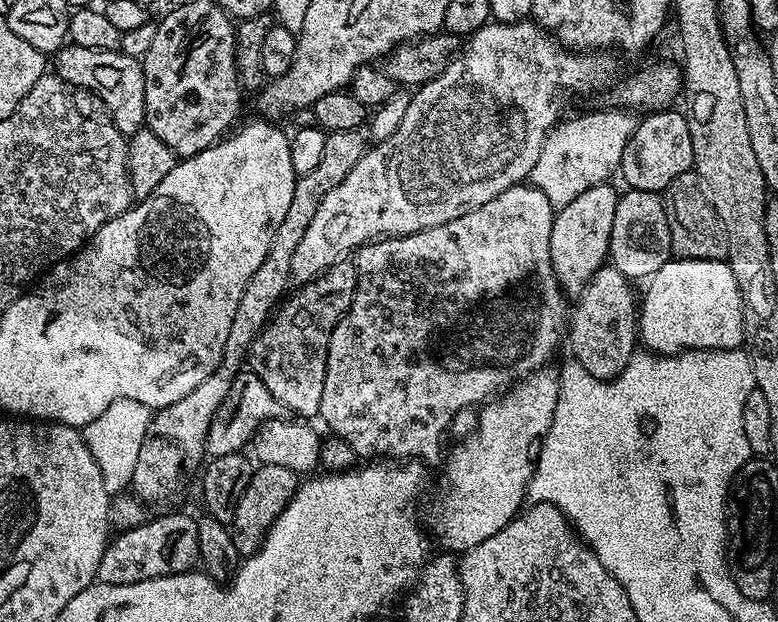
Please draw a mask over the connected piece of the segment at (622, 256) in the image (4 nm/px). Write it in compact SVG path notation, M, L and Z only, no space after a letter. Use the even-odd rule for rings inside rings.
M628 190L617 199L614 226L610 230L608 255L611 267L619 270L629 281L651 278L667 260L673 259L670 234L670 209L665 197L658 192Z

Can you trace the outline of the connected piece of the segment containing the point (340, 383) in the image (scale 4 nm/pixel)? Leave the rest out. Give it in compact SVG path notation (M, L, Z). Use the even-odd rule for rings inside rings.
M521 182L515 184L512 188L508 188L502 194L498 194L498 198L494 198L490 202L486 202L482 207L475 208L472 212L462 214L450 222L439 224L433 228L427 228L421 232L415 232L409 236L390 236L374 240L359 249L354 256L354 263L356 265L356 293L352 299L351 306L346 310L346 314L338 322L338 326L334 326L334 330L330 334L328 353L326 354L326 382L322 382L322 402L320 403L318 416L319 419L324 419L325 426L329 428L327 431L333 436L345 440L346 443L348 443L356 452L357 457L387 458L392 462L423 462L425 465L431 466L436 459L438 459L437 461L441 459L440 447L444 444L444 431L447 430L448 423L450 423L451 420L463 410L463 408L468 408L471 404L476 404L475 406L483 405L485 402L493 399L497 394L503 393L505 389L513 383L514 375L512 376L512 372L518 371L520 364L528 363L532 364L528 366L540 366L545 362L551 361L548 359L551 358L552 351L559 346L560 340L562 344L562 337L566 332L566 310L564 314L564 300L566 301L566 298L562 293L560 283L556 280L554 266L552 265L552 259L550 258L550 250L552 249L550 246L550 230L552 229L553 215L554 209L550 202L550 198L546 198L546 194L542 194L540 188L532 187L531 183Z

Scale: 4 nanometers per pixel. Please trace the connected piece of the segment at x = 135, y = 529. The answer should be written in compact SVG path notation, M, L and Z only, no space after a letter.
M168 512L165 516L156 516L153 520L127 527L121 536L113 535L102 554L102 562L98 562L96 580L102 584L126 586L134 582L146 582L150 578L173 576L175 572L191 572L197 567L200 551L198 550L198 526L193 517L184 512Z

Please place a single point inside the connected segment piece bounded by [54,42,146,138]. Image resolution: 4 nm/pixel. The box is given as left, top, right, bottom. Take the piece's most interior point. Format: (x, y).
(122, 76)

